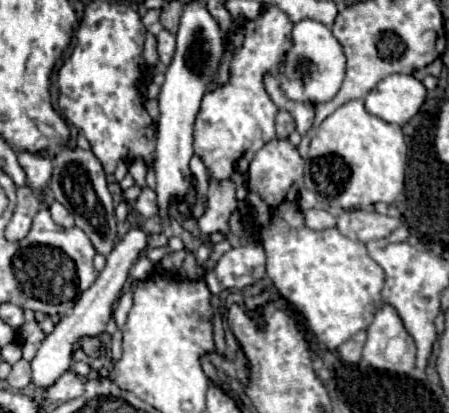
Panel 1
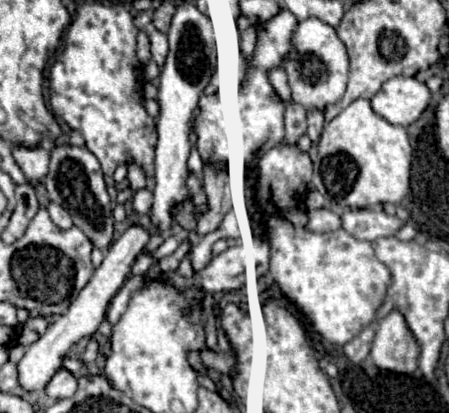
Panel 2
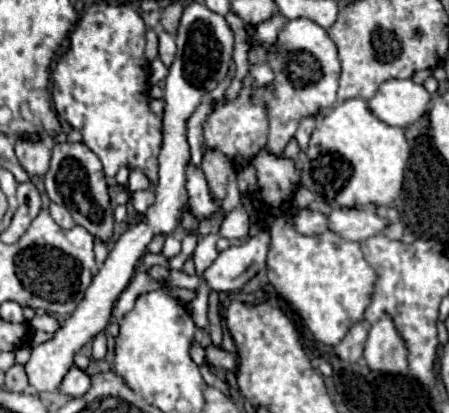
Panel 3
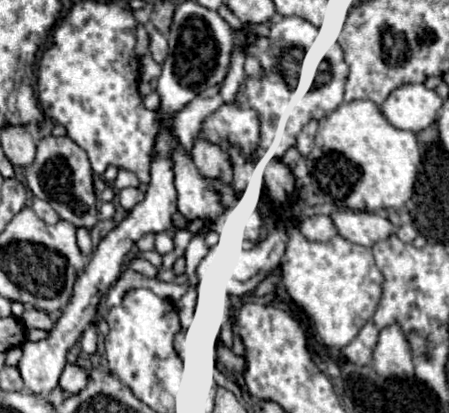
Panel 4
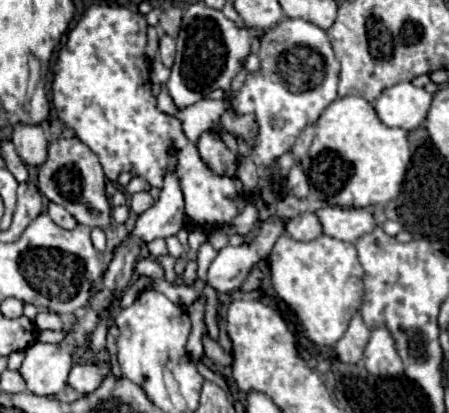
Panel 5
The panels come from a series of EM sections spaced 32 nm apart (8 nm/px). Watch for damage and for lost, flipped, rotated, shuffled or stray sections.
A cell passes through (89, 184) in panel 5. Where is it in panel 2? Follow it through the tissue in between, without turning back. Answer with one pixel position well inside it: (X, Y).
(75, 181)

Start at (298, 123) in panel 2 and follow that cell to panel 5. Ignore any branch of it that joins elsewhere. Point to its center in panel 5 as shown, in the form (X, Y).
(298, 76)

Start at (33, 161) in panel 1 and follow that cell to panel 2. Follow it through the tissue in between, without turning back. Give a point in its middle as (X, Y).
(34, 160)

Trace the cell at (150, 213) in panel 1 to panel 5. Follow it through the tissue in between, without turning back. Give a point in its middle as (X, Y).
(141, 203)

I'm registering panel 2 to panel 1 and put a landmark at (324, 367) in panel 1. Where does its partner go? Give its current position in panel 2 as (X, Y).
(330, 367)

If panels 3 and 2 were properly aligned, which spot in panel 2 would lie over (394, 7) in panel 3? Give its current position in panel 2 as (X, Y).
(397, 7)

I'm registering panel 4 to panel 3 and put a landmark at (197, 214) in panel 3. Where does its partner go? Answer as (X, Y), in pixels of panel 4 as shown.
(189, 211)

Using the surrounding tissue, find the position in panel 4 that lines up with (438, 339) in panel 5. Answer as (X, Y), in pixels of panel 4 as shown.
(448, 342)

